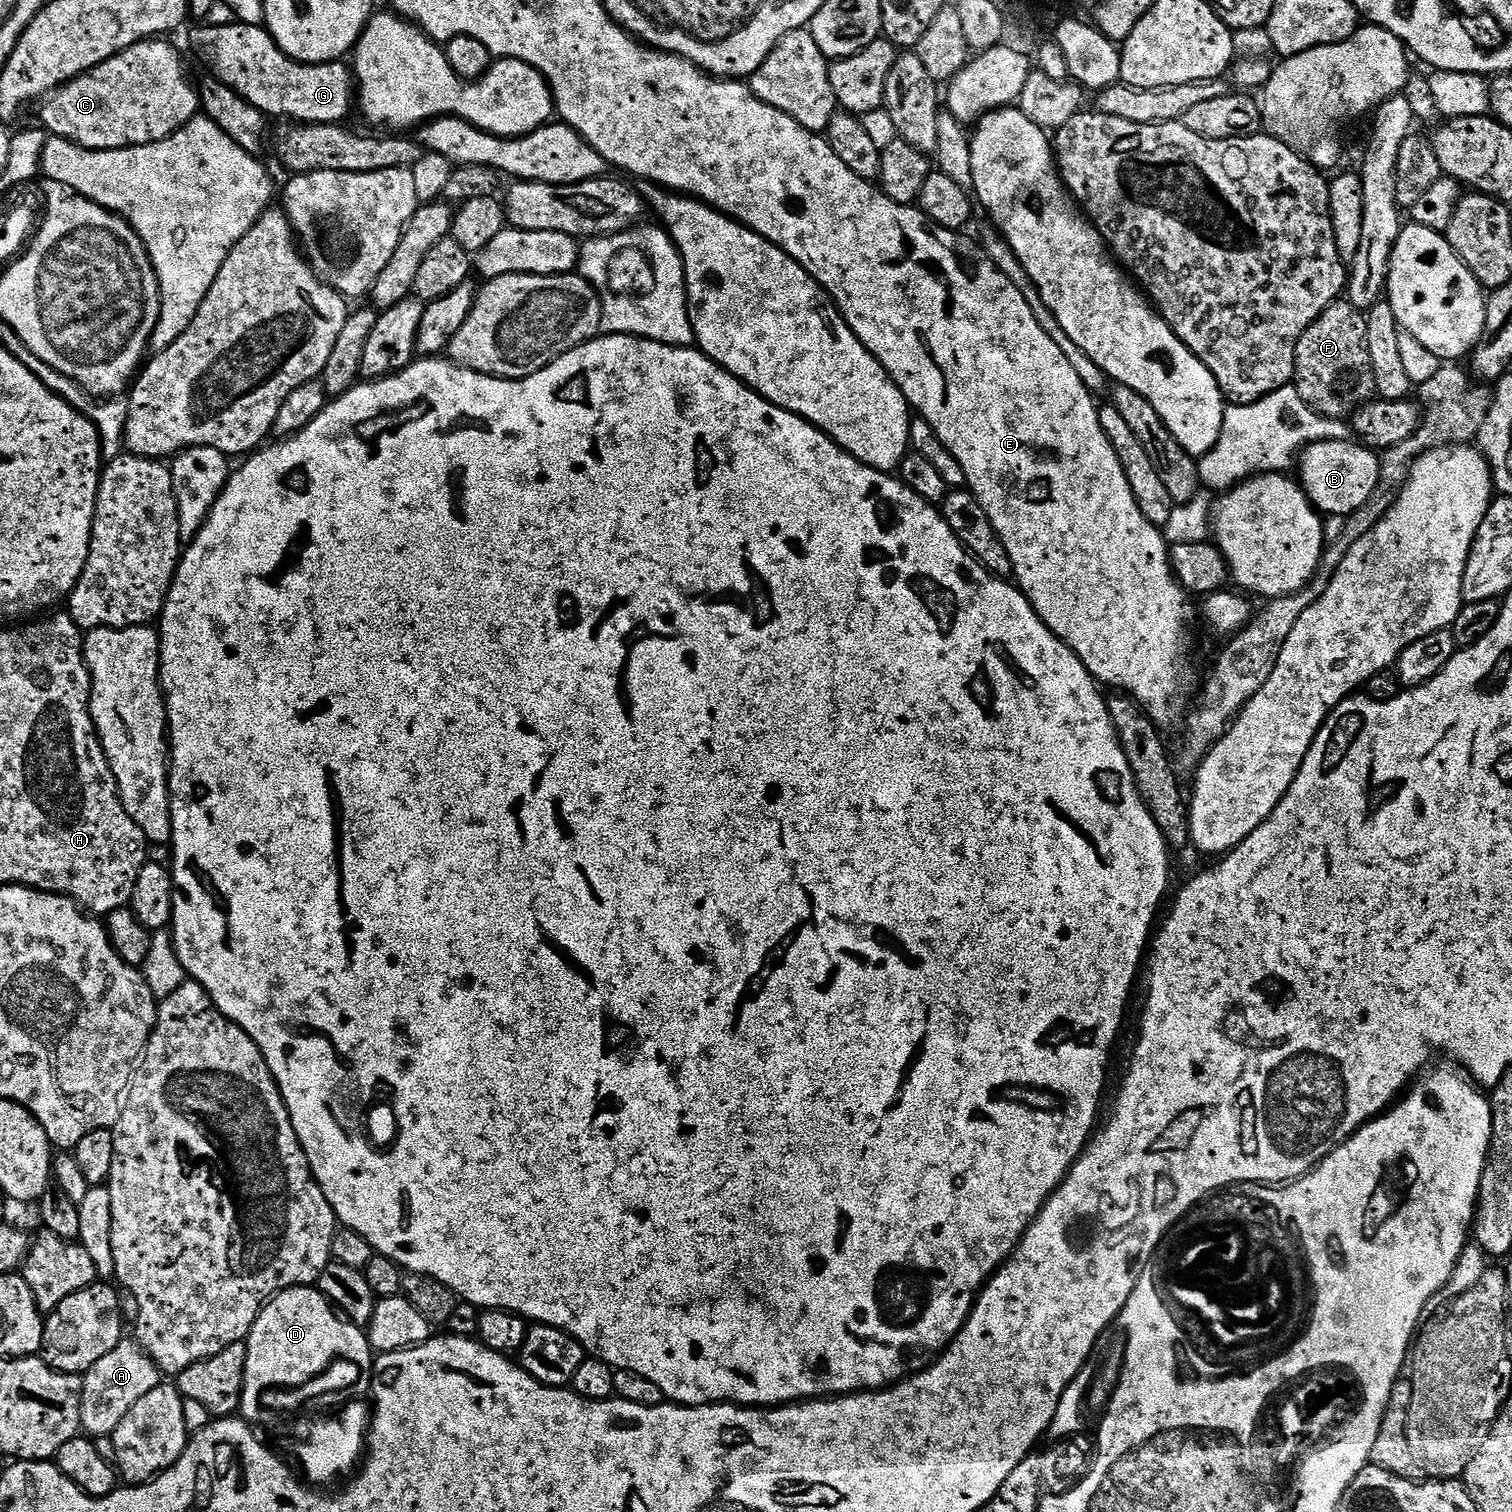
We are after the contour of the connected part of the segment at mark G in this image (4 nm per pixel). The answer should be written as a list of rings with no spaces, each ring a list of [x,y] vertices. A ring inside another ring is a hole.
[[[231,23],[221,28],[196,28],[192,32],[192,48],[202,59],[208,60],[213,77],[219,78],[269,117],[289,116],[289,121],[305,124],[343,121],[352,104],[353,80],[350,72],[348,77],[343,63],[302,64],[290,59],[272,39],[271,32],[263,27]]]

